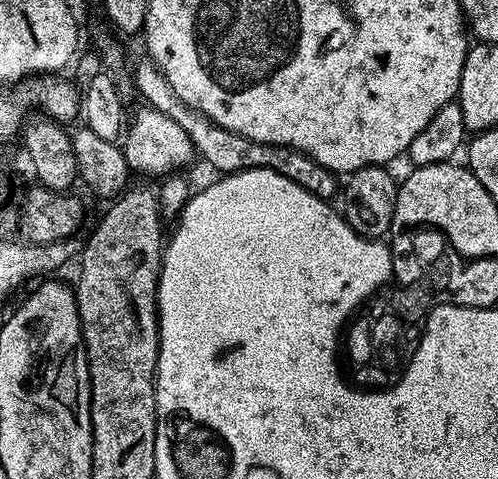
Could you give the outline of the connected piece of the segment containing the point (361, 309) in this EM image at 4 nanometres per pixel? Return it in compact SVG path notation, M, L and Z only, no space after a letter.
M371 293L361 298L355 310L344 314L338 320L339 328L336 328L337 343L333 348L333 360L337 362L344 380L352 387L368 386L374 391L388 395L407 379L417 355L417 346L421 346L424 337L419 336L419 340L403 340L403 344L399 344L399 340L391 340L391 344L387 344L387 340L379 340L379 328L371 324L371 320L375 320L375 312L367 308L367 300L371 300Z

